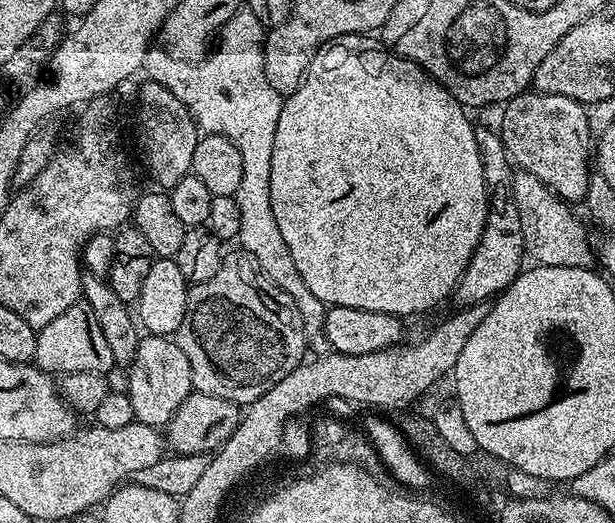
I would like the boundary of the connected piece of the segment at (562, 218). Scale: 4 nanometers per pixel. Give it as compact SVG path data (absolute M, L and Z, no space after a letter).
M523 170L513 171L512 193L518 218L522 222L524 251L533 256L536 264L546 266L574 266L575 268L592 268L594 248L588 241L588 232L576 221L571 210L556 193L551 192L534 174Z

